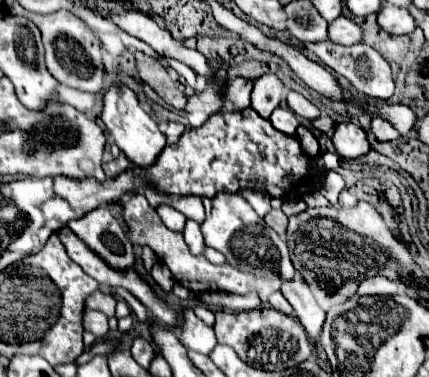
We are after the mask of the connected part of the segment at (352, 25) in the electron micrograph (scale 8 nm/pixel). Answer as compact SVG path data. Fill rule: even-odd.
M340 16L340 18L336 18L336 20L330 24L328 36L330 36L330 40L336 42L336 44L350 46L350 44L356 44L356 42L362 40L364 30L362 30L362 26L358 26L352 18Z

